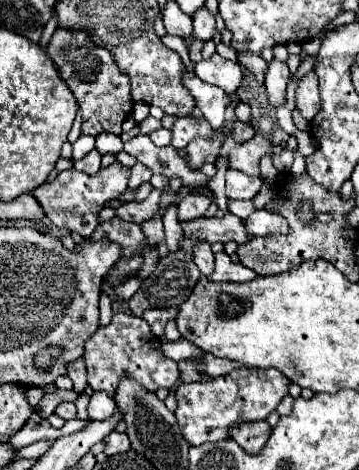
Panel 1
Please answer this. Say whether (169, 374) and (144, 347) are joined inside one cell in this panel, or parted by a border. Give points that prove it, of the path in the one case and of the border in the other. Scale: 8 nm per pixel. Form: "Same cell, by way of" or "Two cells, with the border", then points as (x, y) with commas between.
Same cell, by way of (165, 374), (161, 369)

